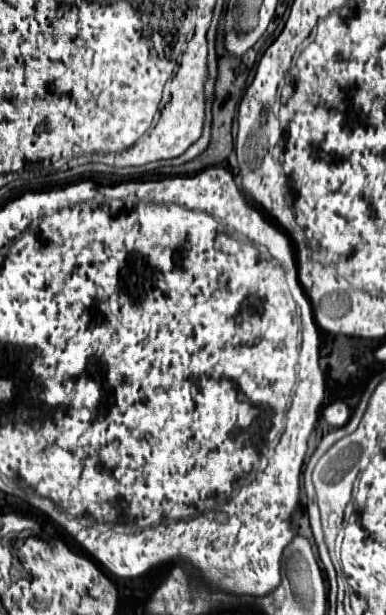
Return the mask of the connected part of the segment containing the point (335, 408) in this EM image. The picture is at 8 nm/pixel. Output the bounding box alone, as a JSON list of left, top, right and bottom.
[322,401,350,429]

